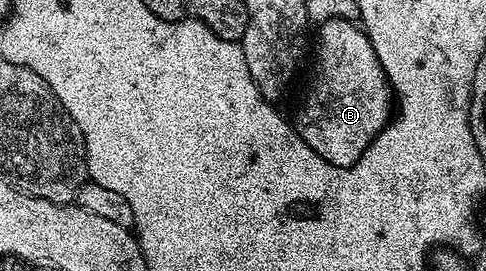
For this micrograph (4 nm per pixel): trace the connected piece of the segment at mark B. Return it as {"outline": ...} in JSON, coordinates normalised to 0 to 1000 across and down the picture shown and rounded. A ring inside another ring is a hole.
{"outline":[[[683,66],[658,85],[650,111],[652,203],[644,214],[644,277],[636,288],[636,321],[619,362],[619,395],[613,399],[601,461],[613,509],[626,509],[630,531],[644,542],[646,568],[665,590],[691,613],[728,613],[759,528],[800,461],[802,424],[813,406],[813,365],[800,328],[796,280],[772,207],[772,177],[763,177],[763,148],[741,92],[714,66]]]}

